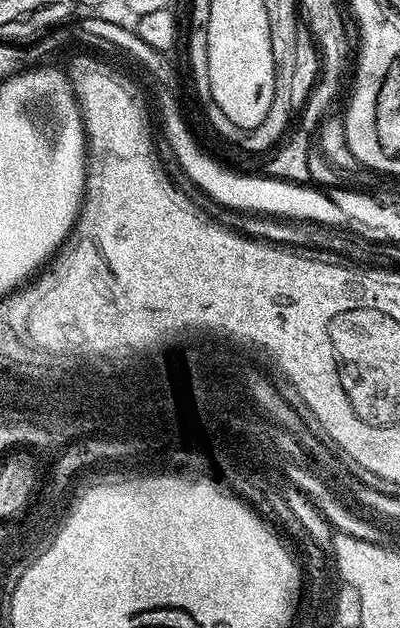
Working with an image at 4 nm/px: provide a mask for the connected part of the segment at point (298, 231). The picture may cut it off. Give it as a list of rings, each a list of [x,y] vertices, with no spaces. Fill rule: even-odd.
[[[159,139],[156,144],[156,151],[171,182],[174,183],[204,215],[210,217],[210,219],[217,222],[217,224],[221,224],[222,227],[268,244],[289,246],[294,250],[323,248],[326,252],[339,252],[342,256],[354,256],[357,254],[357,238],[349,236],[346,232],[338,232],[342,230],[339,230],[337,227],[313,222],[287,222],[285,219],[271,218],[266,214],[247,214],[241,210],[228,210],[226,205],[216,202],[201,186],[192,182],[192,178],[184,170],[184,166],[180,166],[180,158],[176,158],[169,139]]]

